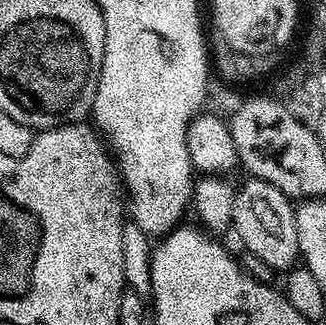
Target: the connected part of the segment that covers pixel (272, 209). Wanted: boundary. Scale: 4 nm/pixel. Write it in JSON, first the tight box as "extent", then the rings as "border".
{"extent":[231,177,300,272],"border":[[[247,177],[245,181],[235,192],[231,218],[233,233],[238,233],[239,240],[246,245],[246,254],[264,260],[268,267],[276,272],[293,270],[300,258],[295,203],[284,192],[280,192],[276,184],[268,184],[268,180]]]}

